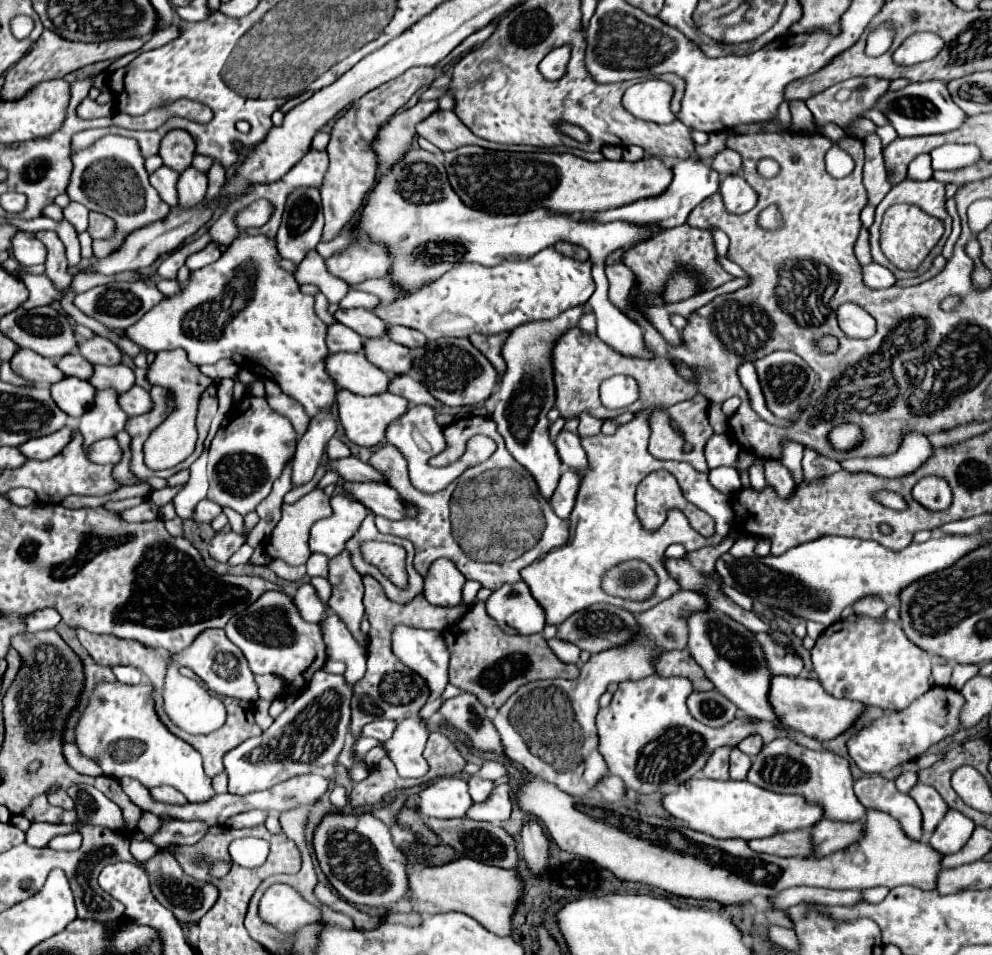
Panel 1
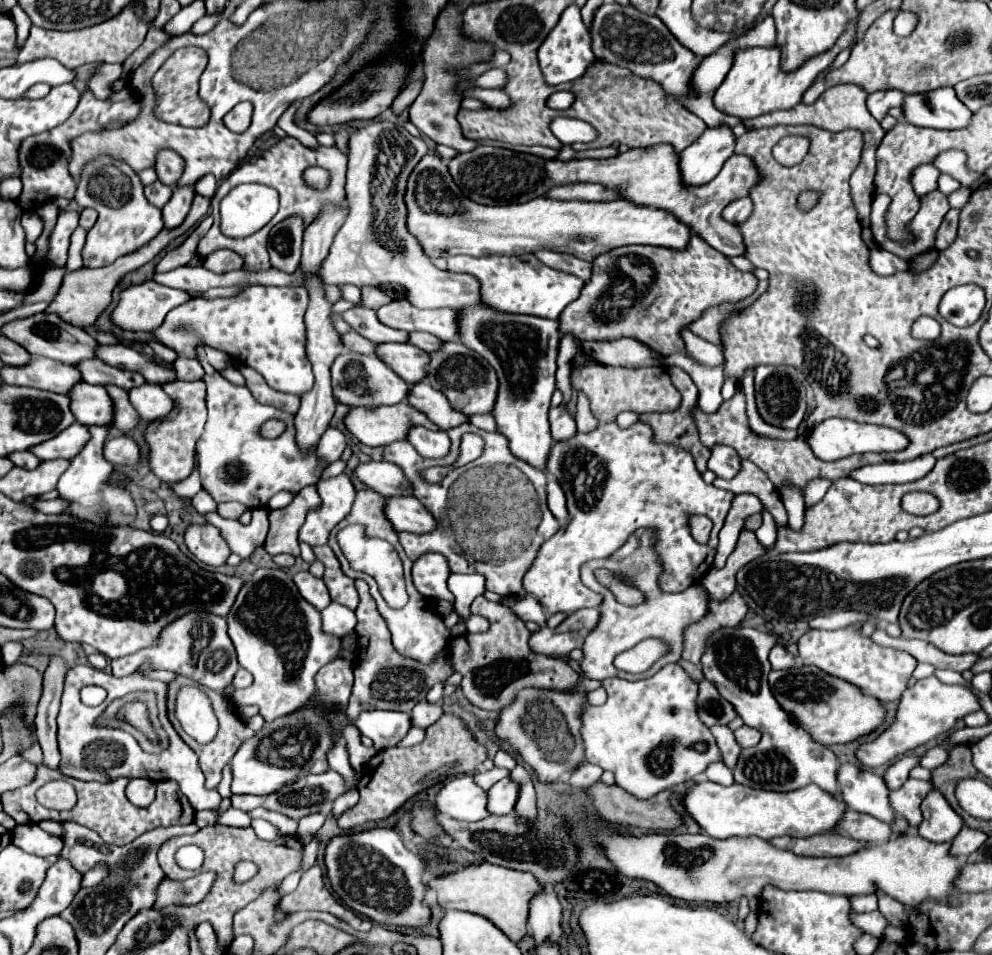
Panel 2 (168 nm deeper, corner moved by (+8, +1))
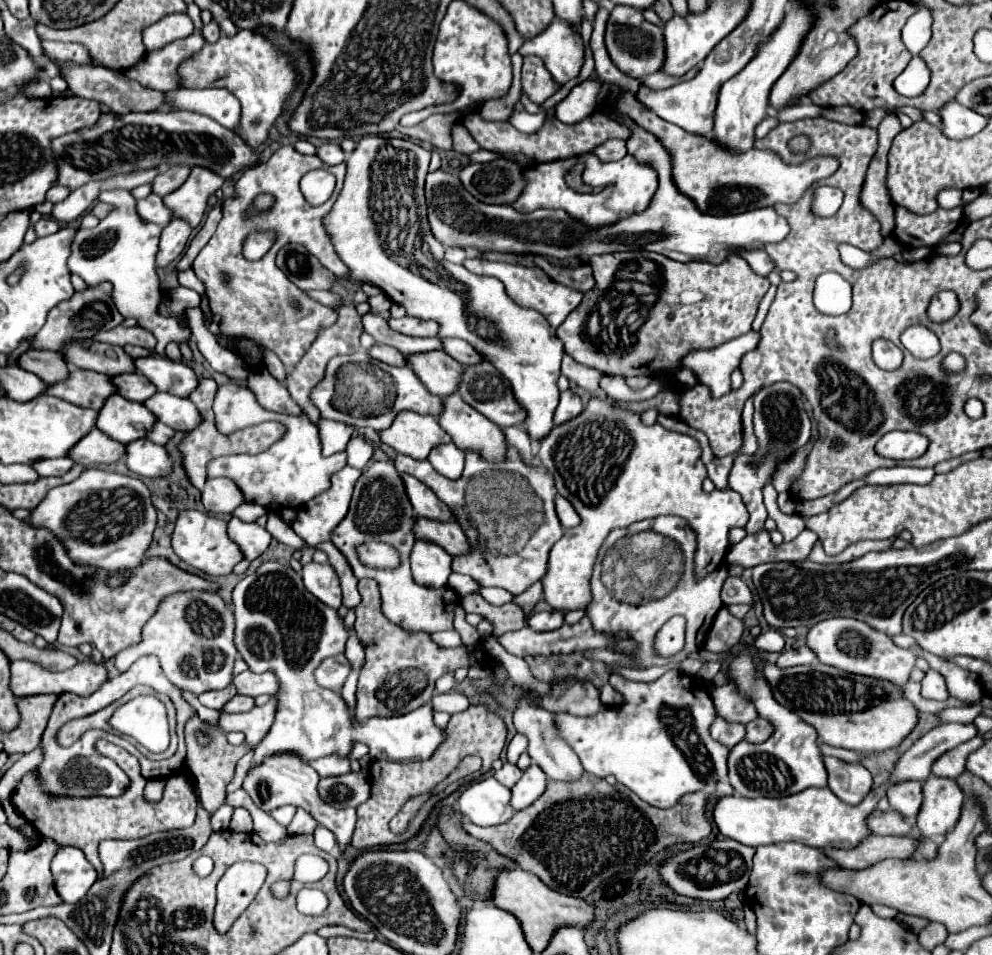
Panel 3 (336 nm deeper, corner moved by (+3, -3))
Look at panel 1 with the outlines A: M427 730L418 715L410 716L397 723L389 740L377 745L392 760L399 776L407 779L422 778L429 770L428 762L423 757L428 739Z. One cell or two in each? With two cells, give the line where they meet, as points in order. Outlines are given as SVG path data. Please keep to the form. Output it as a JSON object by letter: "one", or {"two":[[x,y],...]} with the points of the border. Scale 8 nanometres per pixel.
{"A":"one"}

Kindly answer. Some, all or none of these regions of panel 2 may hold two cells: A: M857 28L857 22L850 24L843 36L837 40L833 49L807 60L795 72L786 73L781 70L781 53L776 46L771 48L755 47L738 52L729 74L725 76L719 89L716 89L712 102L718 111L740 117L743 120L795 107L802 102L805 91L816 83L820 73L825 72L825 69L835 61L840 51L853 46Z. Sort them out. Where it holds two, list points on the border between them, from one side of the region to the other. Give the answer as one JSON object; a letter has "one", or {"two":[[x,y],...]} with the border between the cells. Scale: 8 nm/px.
{"A":"one"}

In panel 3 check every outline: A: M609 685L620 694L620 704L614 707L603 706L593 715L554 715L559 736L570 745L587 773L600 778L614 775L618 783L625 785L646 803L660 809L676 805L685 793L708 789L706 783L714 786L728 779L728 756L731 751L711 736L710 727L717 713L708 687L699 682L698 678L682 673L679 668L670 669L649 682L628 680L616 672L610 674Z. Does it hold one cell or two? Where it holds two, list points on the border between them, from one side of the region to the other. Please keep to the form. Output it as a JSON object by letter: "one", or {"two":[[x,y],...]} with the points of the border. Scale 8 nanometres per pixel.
{"A":"one"}

